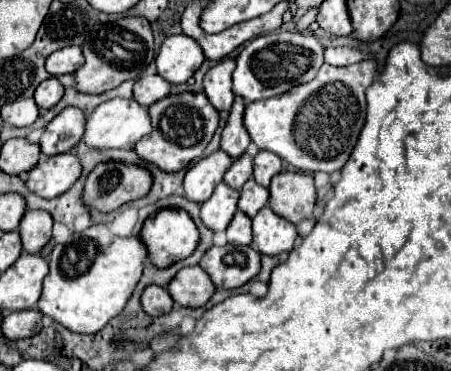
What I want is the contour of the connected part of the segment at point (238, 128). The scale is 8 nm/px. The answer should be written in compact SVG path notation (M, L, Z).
M235 97L233 107L229 111L229 121L221 135L221 149L227 155L231 155L231 159L241 157L251 143L251 139L245 131L245 125L243 125L243 111L245 111L245 101L241 97Z

